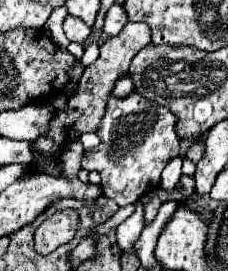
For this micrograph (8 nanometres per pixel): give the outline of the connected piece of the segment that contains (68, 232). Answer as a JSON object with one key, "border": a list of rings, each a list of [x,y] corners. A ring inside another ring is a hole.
{"border":[[[65,209],[61,213],[55,213],[51,219],[45,219],[35,231],[35,251],[39,255],[53,253],[59,245],[73,239],[77,223],[79,217],[71,209]]]}

